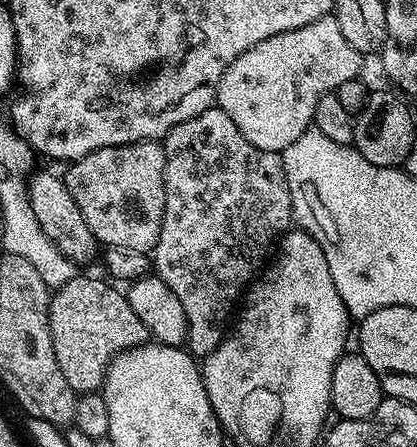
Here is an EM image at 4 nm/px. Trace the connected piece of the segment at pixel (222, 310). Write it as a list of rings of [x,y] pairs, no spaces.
[[[216,105],[172,127],[164,136],[163,146],[165,212],[151,259],[156,274],[173,290],[175,297],[183,301],[189,322],[189,354],[204,357],[221,344],[226,330],[225,318],[233,302],[244,296],[255,276],[266,266],[271,248],[290,230],[293,219],[291,193],[287,189],[280,154],[251,145],[251,141],[239,133],[235,121],[231,121],[231,117]]]

